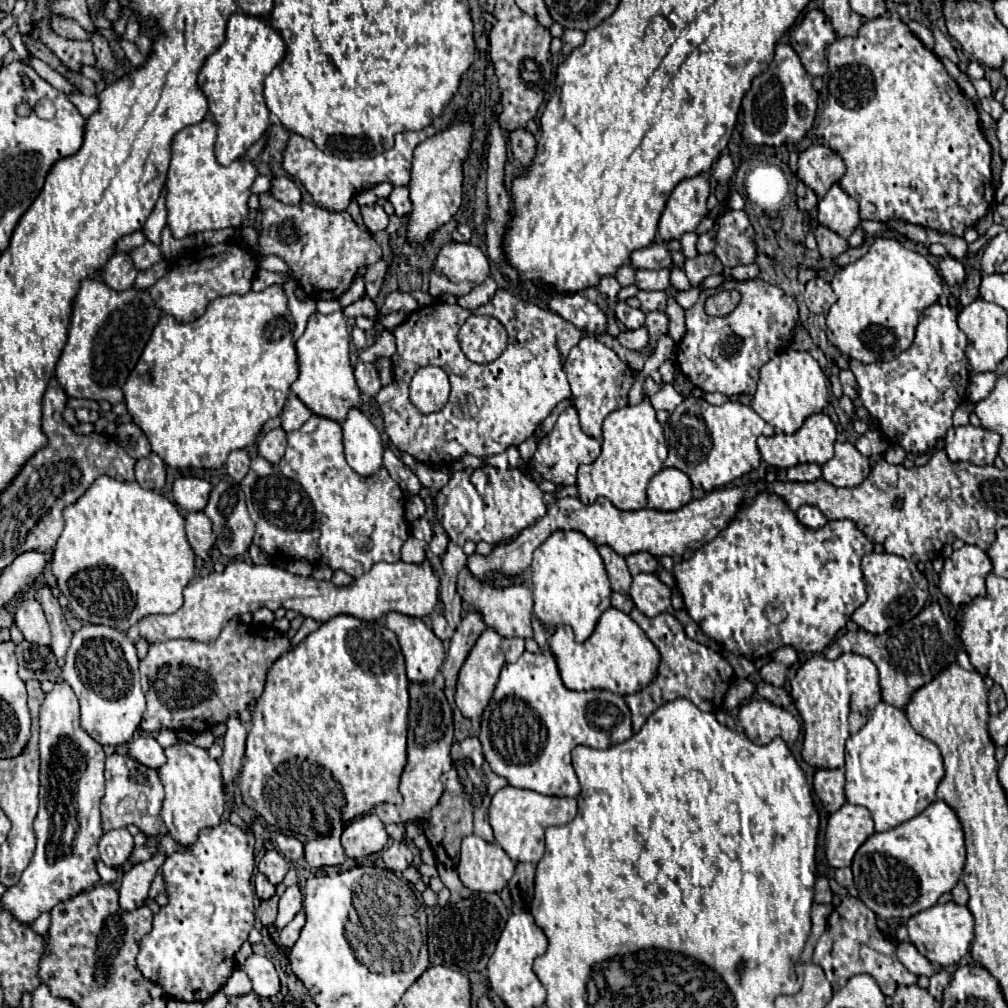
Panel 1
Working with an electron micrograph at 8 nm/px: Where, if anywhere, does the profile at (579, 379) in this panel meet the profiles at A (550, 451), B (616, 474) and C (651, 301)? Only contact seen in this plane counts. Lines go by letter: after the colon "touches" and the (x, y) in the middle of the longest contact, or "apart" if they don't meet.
A: touches (581, 427)
B: touches (606, 416)
C: apart

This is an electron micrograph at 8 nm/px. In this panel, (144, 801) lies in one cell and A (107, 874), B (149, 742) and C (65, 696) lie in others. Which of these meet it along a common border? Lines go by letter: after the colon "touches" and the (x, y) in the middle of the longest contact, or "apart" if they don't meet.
A: apart
B: touches (141, 762)
C: touches (102, 796)

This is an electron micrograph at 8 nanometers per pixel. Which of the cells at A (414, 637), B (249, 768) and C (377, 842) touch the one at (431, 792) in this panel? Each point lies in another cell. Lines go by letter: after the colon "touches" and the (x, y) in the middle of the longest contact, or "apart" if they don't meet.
A: touches (423, 681)
B: touches (406, 756)
C: touches (379, 818)

